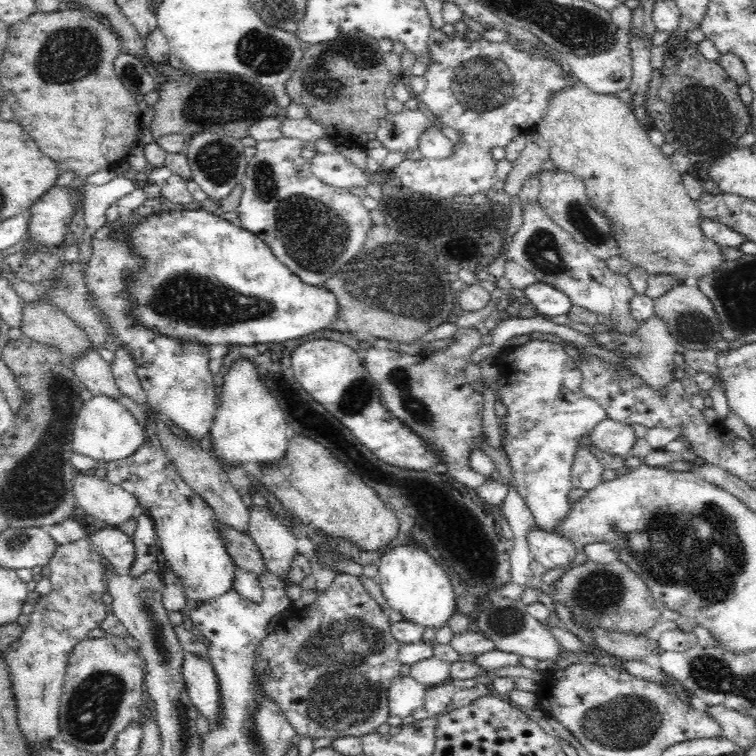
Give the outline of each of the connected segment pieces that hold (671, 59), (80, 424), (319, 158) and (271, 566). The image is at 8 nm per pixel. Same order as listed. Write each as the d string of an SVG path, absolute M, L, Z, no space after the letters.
M687 37L679 42L673 55L664 56L661 68L652 71L647 92L646 109L654 121L654 128L664 135L666 143L670 143L676 151L684 154L692 166L724 157L726 152L734 149L745 132L751 128L753 120L751 108L746 108L739 96L738 84L727 75L719 62L708 60L699 51L699 44L690 41Z
M92 396L83 402L75 418L71 449L74 454L90 456L92 460L116 462L134 454L142 442L145 442L143 428L124 405L109 396Z
M320 153L309 160L314 176L322 182L336 188L366 187L371 182L371 173L360 170L340 153Z
M251 504L248 512L247 530L264 559L263 572L285 580L297 554L296 536L284 525L282 518L276 518L270 510L260 510Z

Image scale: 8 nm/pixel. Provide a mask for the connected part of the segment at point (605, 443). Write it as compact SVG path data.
M610 417L599 422L588 434L592 445L601 452L621 456L623 459L632 455L636 434L632 425L616 422Z

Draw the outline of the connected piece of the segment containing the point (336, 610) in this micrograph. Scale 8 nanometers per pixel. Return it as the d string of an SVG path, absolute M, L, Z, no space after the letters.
M345 573L337 574L334 582L328 586L328 589L324 593L318 593L318 597L314 604L304 608L302 612L298 612L292 619L285 616L278 623L274 633L260 642L260 646L258 646L258 650L256 650L258 660L253 664L257 685L266 698L269 698L269 700L275 702L278 707L280 707L280 711L282 711L282 715L286 717L286 721L288 721L294 730L302 737L310 736L310 738L314 739L328 737L337 739L346 736L354 736L361 738L377 732L377 729L382 724L385 724L388 717L391 716L389 714L388 690L390 690L392 680L400 676L400 666L402 666L398 659L402 643L396 640L392 634L389 621L389 617L384 614L384 610L380 608L376 600L364 589L358 577Z

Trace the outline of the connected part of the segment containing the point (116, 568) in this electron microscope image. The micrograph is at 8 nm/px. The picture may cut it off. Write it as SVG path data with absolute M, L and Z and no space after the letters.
M110 526L101 528L89 534L88 541L96 553L106 558L114 572L121 574L132 568L136 558L134 541L120 529Z

